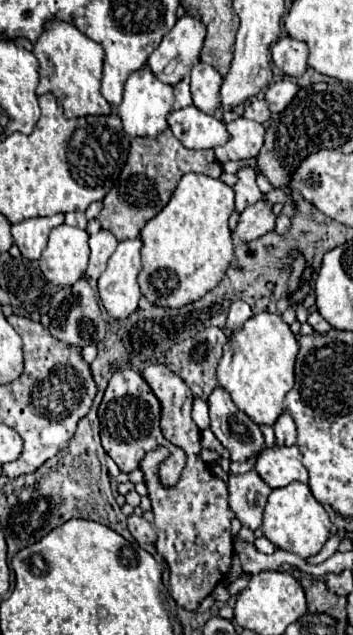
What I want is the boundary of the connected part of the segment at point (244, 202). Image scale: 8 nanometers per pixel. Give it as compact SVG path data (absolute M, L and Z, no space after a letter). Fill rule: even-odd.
M241 169L237 173L239 183L233 187L235 189L235 211L243 213L245 207L257 203L263 199L263 193L259 191L255 183L255 171L253 169Z

